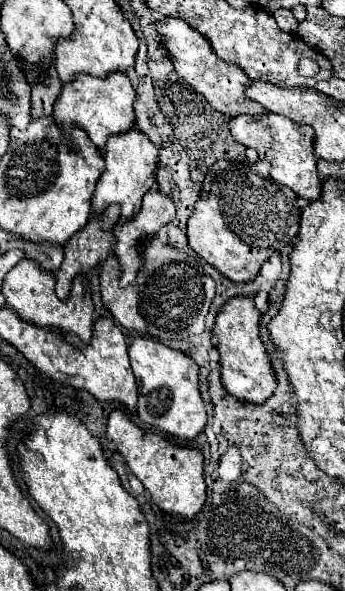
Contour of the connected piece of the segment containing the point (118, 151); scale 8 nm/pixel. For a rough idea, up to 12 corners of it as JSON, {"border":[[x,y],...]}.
{"border":[[142,131],[108,137],[94,215],[140,211],[156,181],[158,151]]}

